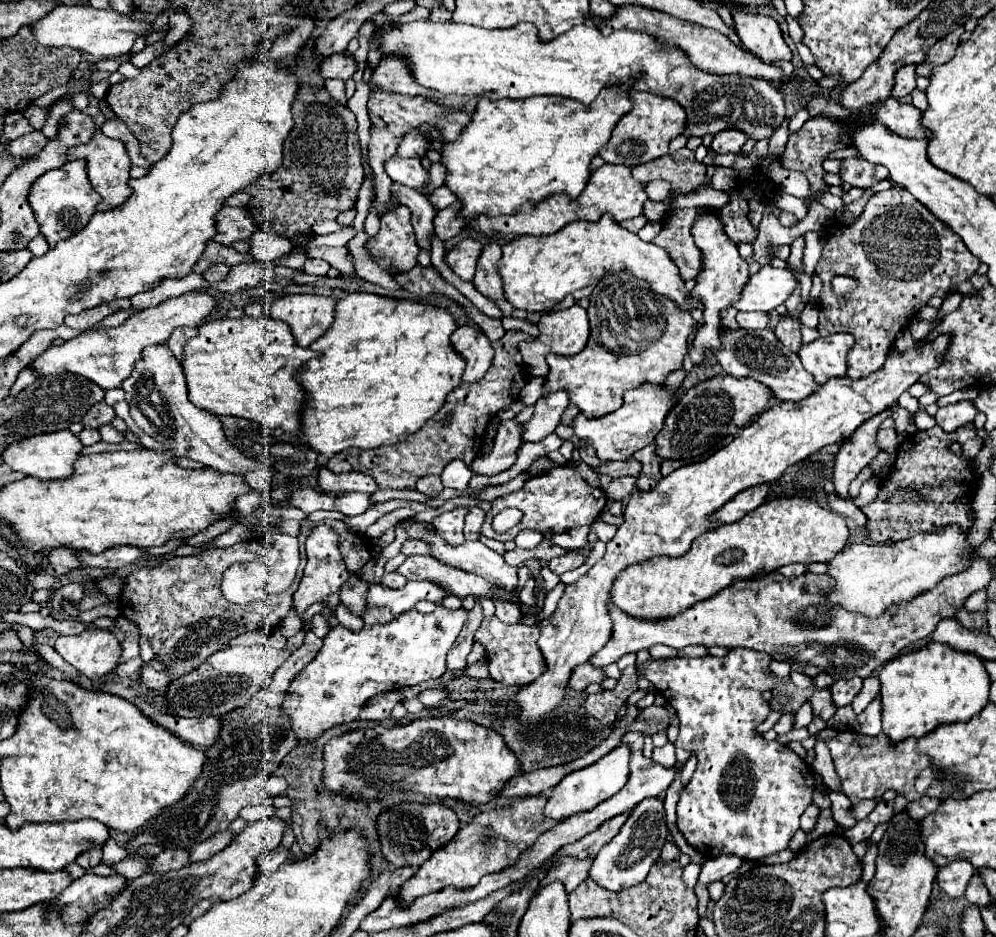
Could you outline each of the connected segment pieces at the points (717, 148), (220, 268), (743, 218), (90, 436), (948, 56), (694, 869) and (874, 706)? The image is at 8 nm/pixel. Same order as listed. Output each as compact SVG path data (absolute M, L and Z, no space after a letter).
M723 130L721 134L713 136L711 142L711 150L717 154L737 154L741 150L741 146L747 142L747 136L739 130Z
M215 264L215 266L211 266L211 268L203 274L203 278L205 278L207 282L221 282L221 280L225 280L227 274L229 274L229 266L225 266L225 264Z
M737 188L731 190L731 202L723 206L719 212L721 212L725 232L735 244L753 242L757 238L753 226L749 226L749 220L747 220L747 212L749 212L747 200L741 196Z
M83 428L83 430L77 434L77 438L79 438L79 442L81 442L83 446L91 446L91 444L99 442L99 430L97 430L97 428Z
M963 28L951 32L951 34L947 34L945 38L941 38L941 40L935 42L928 50L925 60L917 66L917 74L929 78L929 76L931 76L931 70L935 66L950 61L955 55L957 44L959 44L959 40L961 40L961 34L963 34Z
M687 864L685 868L683 868L683 882L685 882L685 886L687 888L695 888L695 884L697 884L697 876L699 876L699 870L701 870L701 866L699 864Z
M875 698L853 724L853 732L865 734L865 736L877 736L881 732L881 700Z

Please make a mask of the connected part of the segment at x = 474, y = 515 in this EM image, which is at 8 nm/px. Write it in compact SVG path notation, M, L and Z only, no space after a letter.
M479 506L469 508L469 514L465 516L465 528L463 528L467 540L479 540L479 530L483 520L485 520L485 512Z

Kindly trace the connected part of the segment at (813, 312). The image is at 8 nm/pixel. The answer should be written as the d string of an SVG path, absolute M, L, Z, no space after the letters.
M805 304L805 308L803 308L801 314L799 314L801 322L803 322L805 326L809 326L809 328L815 328L815 326L817 326L817 316L819 316L819 310L817 310L813 304Z

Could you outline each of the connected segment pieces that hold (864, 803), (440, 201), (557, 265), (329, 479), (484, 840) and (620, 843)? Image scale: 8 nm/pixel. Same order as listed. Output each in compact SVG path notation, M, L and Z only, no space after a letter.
M863 799L851 808L851 813L857 821L866 818L876 807L877 803L874 799Z
M439 186L437 190L431 192L429 202L433 204L433 208L441 210L441 208L447 208L447 206L451 206L455 202L455 194L451 190L447 190L445 186Z
M609 214L601 216L595 224L571 222L551 236L515 236L503 244L503 256L497 268L503 278L505 300L525 312L549 310L567 294L591 286L607 274L619 272L629 272L635 278L647 280L657 294L673 300L681 310L703 310L703 304L687 292L685 282L667 252L651 242L639 240L637 234L621 228Z
M319 467L319 486L329 492L365 492L373 493L379 488L373 478L362 472L335 474L327 467Z
M529 796L521 798L515 804L509 806L497 806L493 810L485 810L475 814L465 826L459 828L455 838L441 846L441 850L433 852L433 858L429 858L415 876L411 876L399 890L393 894L399 902L399 906L411 906L411 902L419 896L441 892L447 886L467 890L467 886L479 884L479 878L485 874L501 872L513 864L517 864L519 854L523 854L533 842L543 834L545 830L553 828L557 822L551 818L543 818L547 798L545 796Z
M645 798L645 802L633 808L621 832L609 844L605 844L601 852L595 856L593 866L589 870L589 878L597 882L601 888L611 890L611 892L619 892L623 888L631 888L643 882L649 874L649 868L661 856L661 848L665 844L667 834L669 830L665 824L663 802L659 798Z

